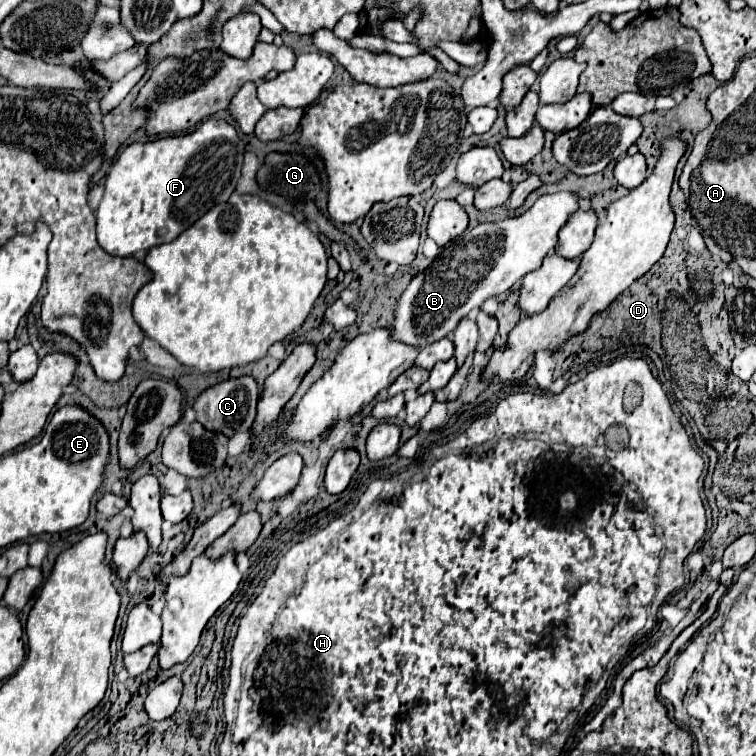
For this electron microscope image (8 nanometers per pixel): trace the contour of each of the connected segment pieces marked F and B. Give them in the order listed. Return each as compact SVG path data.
M206 119L196 131L186 135L158 137L152 141L130 143L116 163L112 163L104 197L96 209L98 219L98 243L100 247L116 257L128 257L136 251L148 251L154 245L174 241L182 231L194 225L208 209L218 203L226 203L240 179L242 159L246 145L238 135L238 129L224 119Z
M558 191L550 195L542 195L536 199L536 203L522 213L520 217L506 217L502 221L494 223L480 223L474 229L468 229L460 239L454 239L448 243L440 255L426 271L418 273L406 291L400 297L400 303L396 307L396 319L392 323L392 331L396 339L402 339L410 345L420 345L424 347L426 343L438 341L446 337L452 329L456 329L458 321L468 315L474 307L482 307L482 303L488 297L498 297L506 293L516 281L520 281L528 271L534 271L542 265L542 259L550 249L556 247L558 243L558 231L560 227L578 211L578 193L572 191Z

